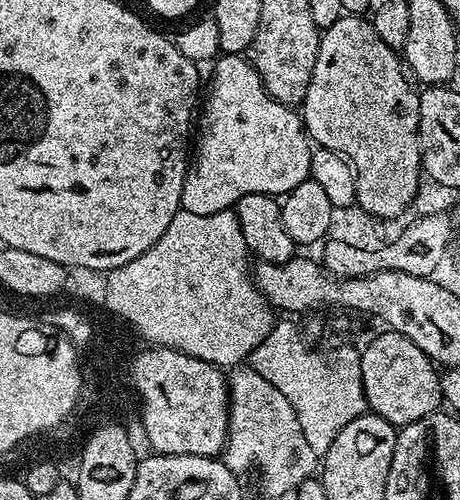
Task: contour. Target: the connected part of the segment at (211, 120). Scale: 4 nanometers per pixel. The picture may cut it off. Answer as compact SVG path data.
M221 54L212 63L211 69L213 79L209 82L209 95L206 98L204 95L195 122L195 145L185 168L181 197L181 209L195 212L195 216L211 216L215 212L236 207L238 200L248 194L270 193L269 182L296 184L310 178L311 142L302 115L294 107L284 106L269 95L248 57Z

